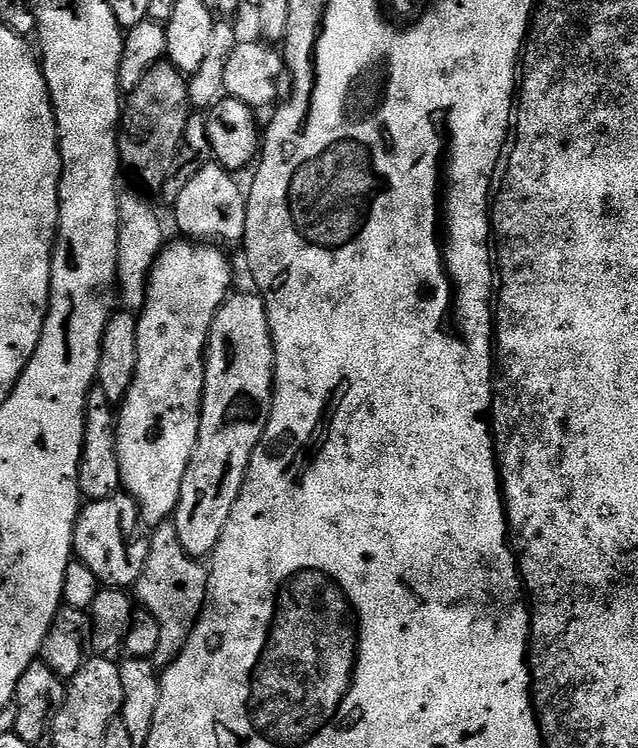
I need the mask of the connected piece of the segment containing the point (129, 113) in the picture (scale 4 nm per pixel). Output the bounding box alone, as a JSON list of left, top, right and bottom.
[118,62,190,189]

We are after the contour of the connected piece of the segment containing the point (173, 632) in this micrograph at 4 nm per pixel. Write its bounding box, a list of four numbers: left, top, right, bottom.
[134,522,208,645]

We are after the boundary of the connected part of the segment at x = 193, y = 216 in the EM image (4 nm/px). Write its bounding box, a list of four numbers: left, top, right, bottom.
[174,162,248,246]

